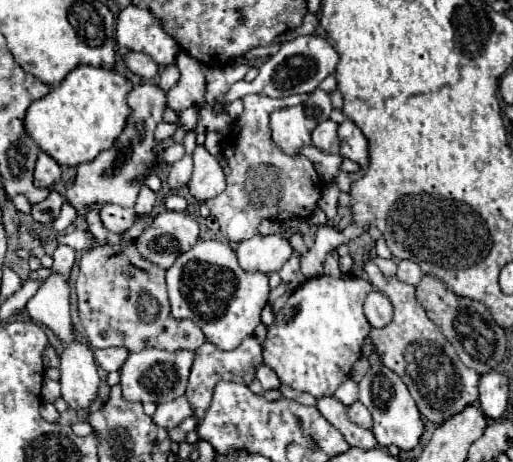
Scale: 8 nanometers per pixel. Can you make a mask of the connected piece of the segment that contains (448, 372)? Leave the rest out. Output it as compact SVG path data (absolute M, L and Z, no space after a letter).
M365 264L365 272L375 290L383 292L393 304L393 320L381 330L371 330L369 338L375 344L375 352L383 366L393 370L409 388L421 416L433 424L441 424L479 398L477 384L479 374L469 370L453 350L453 344L441 334L439 326L429 320L425 308L415 298L415 286L399 282L397 278L387 278L373 264Z

